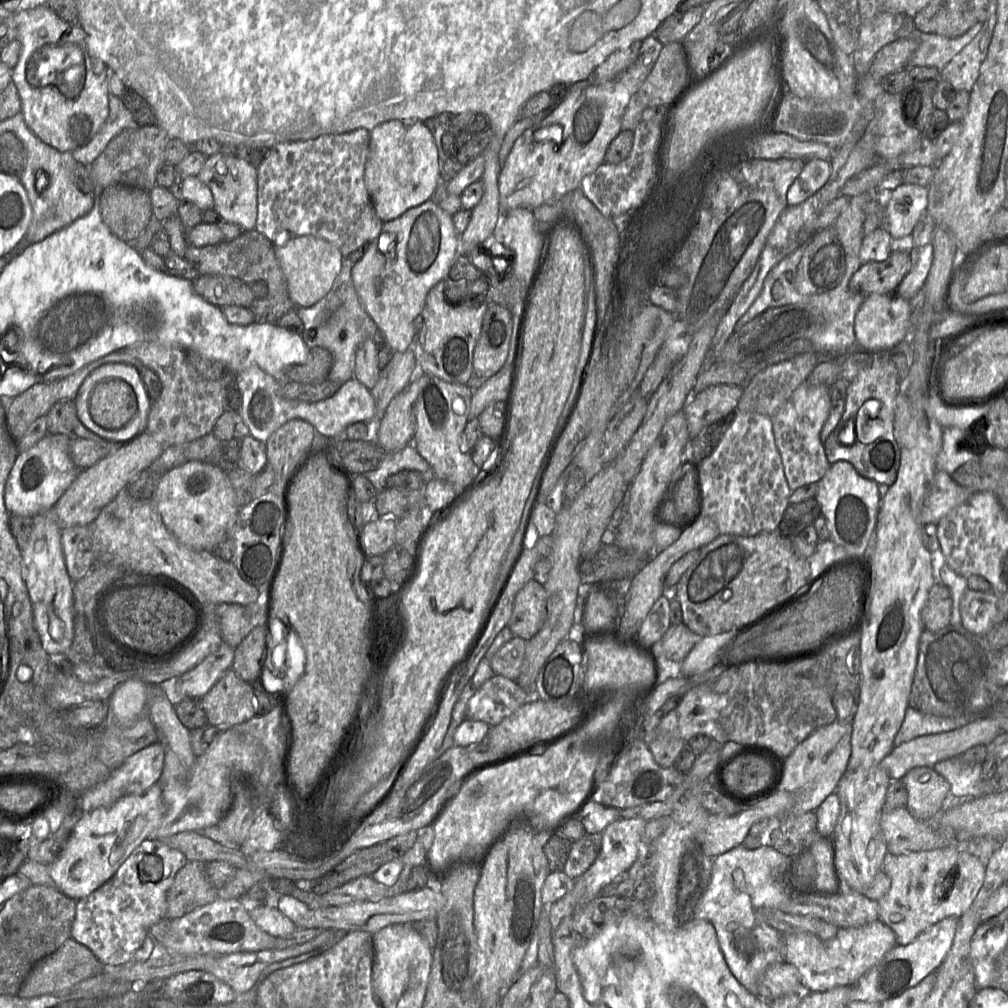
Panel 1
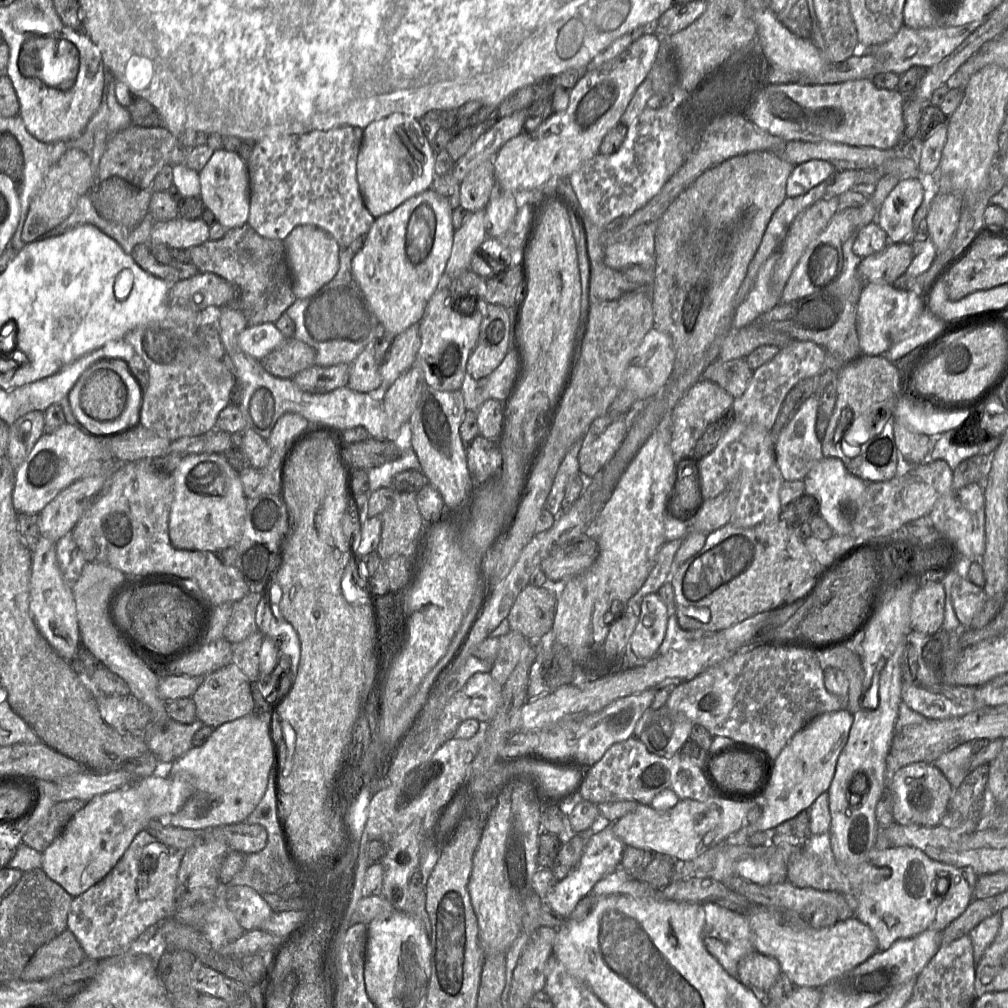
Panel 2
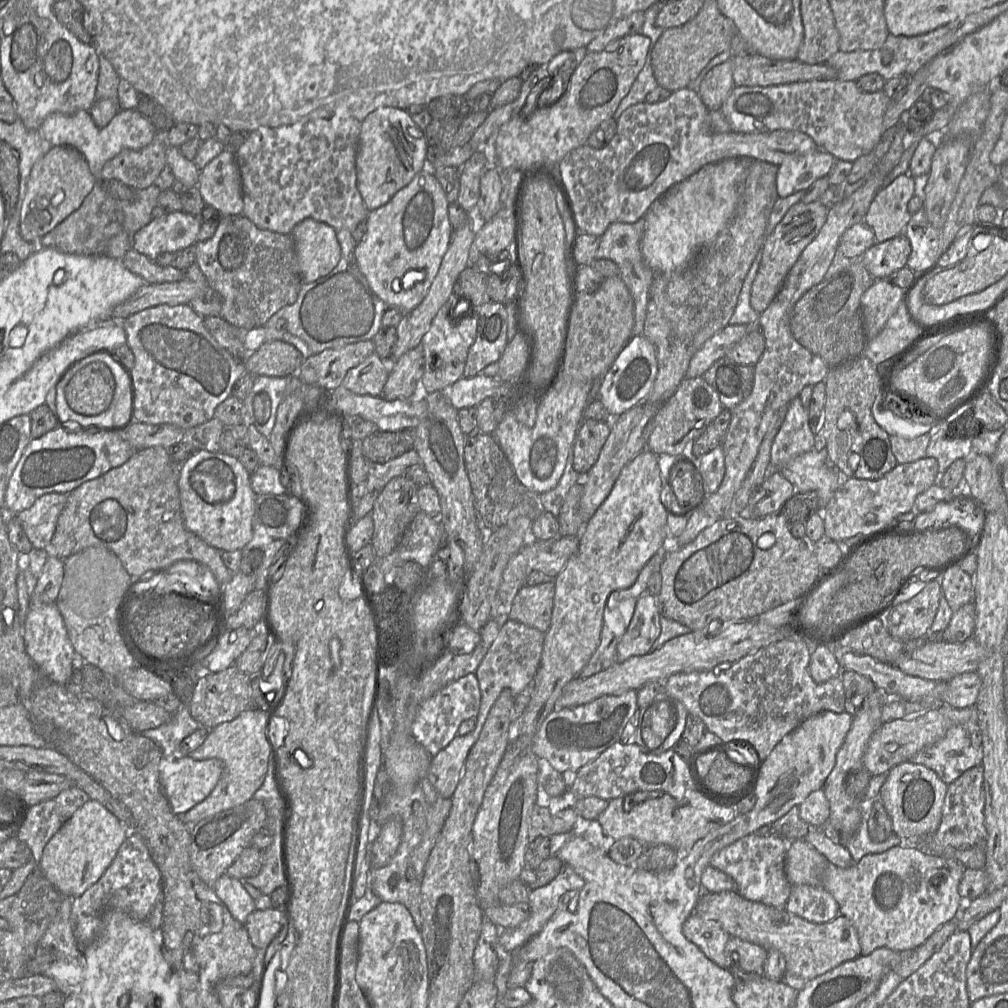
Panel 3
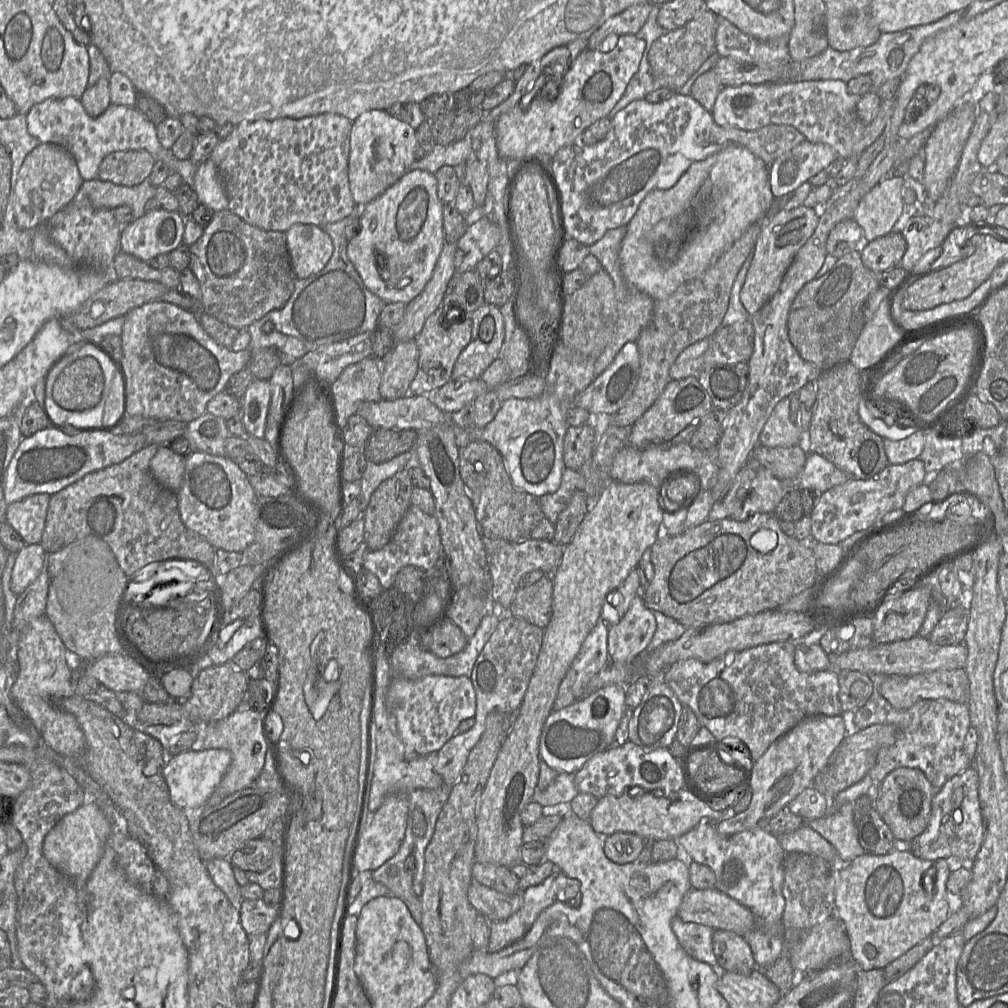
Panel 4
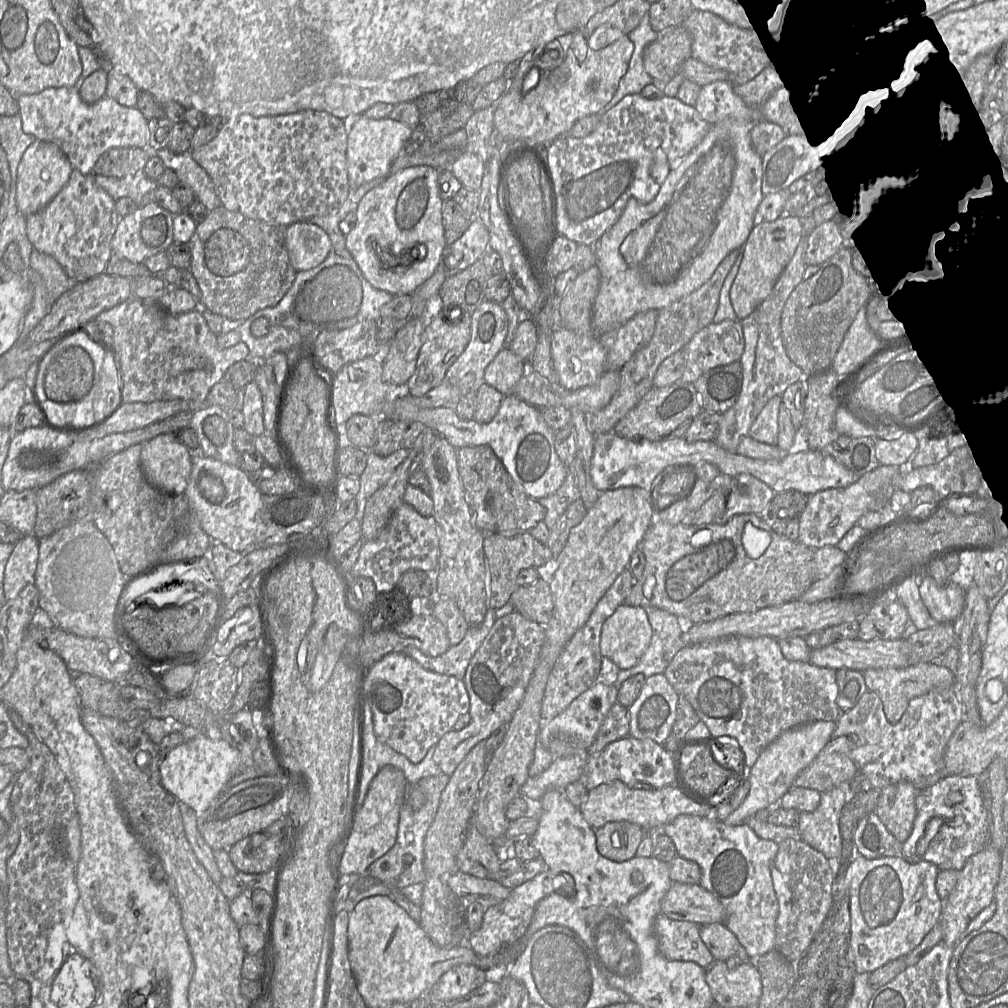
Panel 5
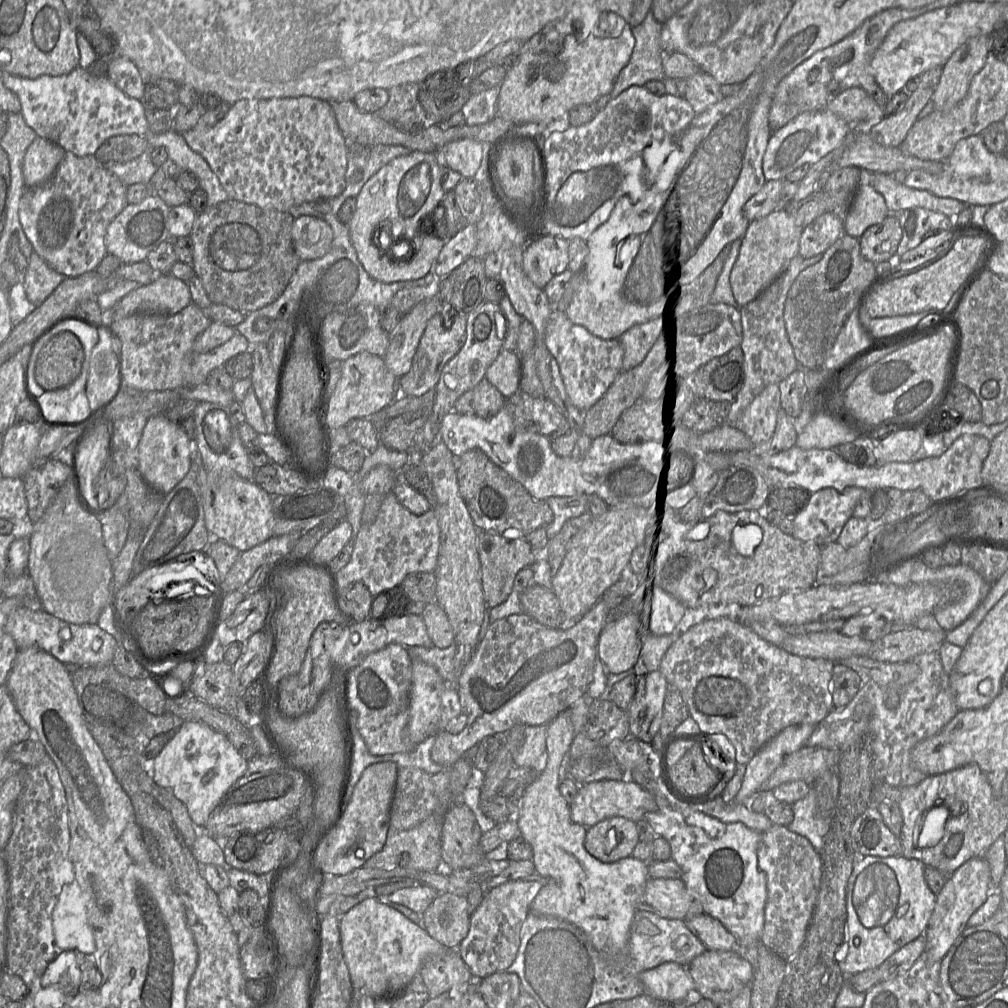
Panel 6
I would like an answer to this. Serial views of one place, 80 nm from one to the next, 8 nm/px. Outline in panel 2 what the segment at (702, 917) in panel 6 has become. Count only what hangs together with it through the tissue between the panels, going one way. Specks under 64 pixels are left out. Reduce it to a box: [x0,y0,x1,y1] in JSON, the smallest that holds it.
[738,951,782,1000]

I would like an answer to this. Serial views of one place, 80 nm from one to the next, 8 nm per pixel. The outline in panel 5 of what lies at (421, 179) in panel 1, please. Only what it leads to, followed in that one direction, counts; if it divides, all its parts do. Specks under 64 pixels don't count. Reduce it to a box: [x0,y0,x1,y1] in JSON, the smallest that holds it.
[347,114,412,189]

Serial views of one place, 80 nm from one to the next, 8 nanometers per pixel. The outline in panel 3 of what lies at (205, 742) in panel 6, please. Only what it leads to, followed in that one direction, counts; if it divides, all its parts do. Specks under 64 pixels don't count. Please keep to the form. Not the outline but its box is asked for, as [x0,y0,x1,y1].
[160,754,222,815]

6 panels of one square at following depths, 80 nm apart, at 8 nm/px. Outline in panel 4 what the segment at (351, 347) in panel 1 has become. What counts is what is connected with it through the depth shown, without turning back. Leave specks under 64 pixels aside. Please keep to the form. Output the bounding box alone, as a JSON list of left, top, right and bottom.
[263,205,387,351]

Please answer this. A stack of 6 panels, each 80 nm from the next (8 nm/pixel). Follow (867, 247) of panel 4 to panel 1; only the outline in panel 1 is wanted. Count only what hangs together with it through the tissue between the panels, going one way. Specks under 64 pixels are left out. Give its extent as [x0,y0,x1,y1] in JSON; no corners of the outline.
[849,251,911,296]

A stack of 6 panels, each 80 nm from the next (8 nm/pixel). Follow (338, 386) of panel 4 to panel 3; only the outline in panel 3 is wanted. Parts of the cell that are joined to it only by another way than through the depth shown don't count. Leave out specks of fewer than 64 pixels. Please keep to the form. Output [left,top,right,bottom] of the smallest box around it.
[341,353,389,396]

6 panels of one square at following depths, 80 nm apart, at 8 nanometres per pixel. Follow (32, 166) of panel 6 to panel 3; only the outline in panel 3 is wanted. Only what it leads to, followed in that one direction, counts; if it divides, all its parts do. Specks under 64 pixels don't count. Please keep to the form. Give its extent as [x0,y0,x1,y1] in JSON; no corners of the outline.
[19,146,96,250]

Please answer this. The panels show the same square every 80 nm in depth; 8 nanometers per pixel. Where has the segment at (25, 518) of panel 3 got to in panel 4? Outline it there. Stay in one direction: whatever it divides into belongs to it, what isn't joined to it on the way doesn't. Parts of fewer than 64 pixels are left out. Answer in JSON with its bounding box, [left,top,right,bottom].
[5,494,50,544]

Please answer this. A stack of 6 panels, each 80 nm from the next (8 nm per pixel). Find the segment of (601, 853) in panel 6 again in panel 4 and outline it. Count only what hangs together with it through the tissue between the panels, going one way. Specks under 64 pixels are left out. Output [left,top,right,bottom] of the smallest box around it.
[603,832,648,864]

